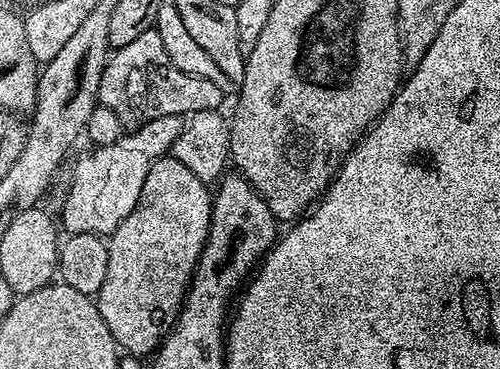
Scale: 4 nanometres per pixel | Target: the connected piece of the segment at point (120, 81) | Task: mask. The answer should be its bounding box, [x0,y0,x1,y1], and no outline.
[98,29,224,129]

